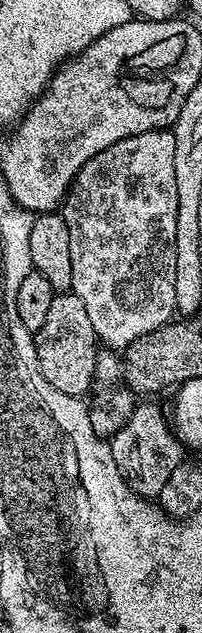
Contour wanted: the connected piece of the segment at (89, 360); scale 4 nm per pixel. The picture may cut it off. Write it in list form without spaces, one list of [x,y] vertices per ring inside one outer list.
[[[70,291],[53,296],[51,307],[47,310],[47,319],[44,320],[43,327],[37,329],[32,346],[37,370],[41,372],[43,379],[47,379],[47,383],[51,383],[51,387],[55,387],[55,391],[84,398],[92,390],[99,342],[79,295]]]

